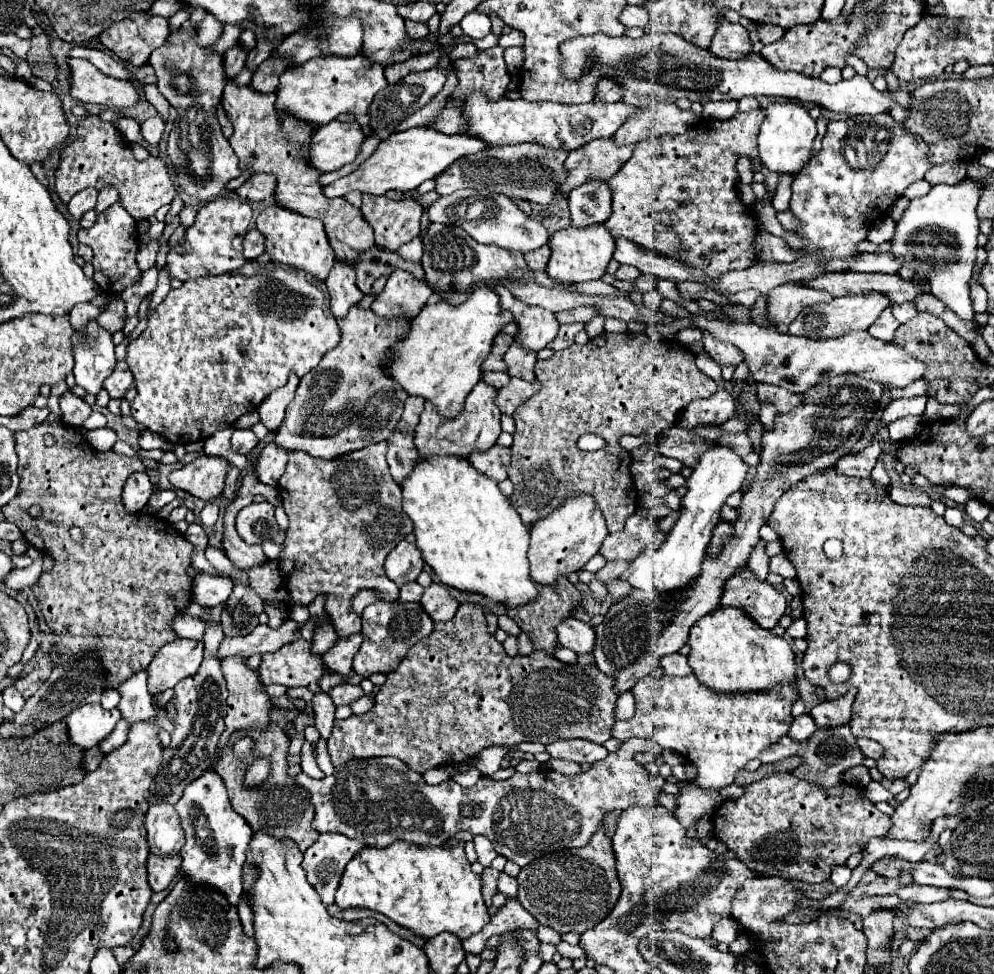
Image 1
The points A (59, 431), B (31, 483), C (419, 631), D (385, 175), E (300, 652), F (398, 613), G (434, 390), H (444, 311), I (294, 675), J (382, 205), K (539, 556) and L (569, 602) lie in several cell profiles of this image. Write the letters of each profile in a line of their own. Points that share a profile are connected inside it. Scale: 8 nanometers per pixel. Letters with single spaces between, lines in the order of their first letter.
A B
C F
D
E I
G H
J
K
L

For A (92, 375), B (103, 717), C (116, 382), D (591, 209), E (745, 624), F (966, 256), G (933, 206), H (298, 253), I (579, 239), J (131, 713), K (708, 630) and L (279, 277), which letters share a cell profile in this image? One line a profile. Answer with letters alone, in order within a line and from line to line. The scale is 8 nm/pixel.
A
B
C
D
E K
F G
H
I
J
L

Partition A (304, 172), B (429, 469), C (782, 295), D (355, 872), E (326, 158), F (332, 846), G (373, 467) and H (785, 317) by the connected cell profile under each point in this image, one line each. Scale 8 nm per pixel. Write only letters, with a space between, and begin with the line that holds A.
A
B
C H
D
E
F
G

